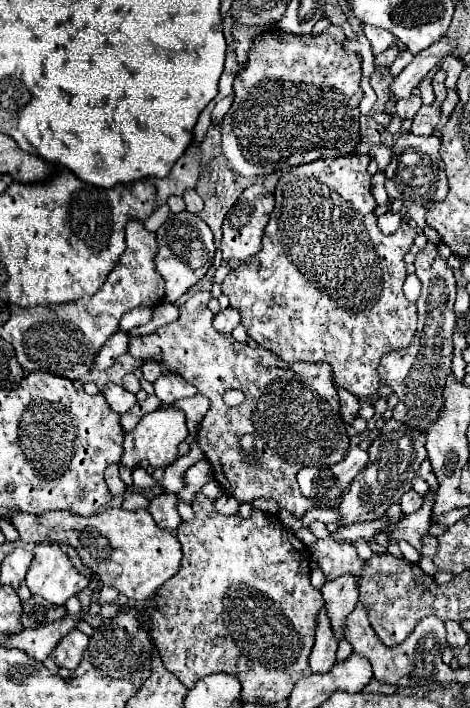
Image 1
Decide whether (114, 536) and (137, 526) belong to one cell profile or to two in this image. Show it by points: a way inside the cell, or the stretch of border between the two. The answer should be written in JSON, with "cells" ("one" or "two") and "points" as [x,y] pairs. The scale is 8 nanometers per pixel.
{"cells":"one","points":[[134,531]]}

